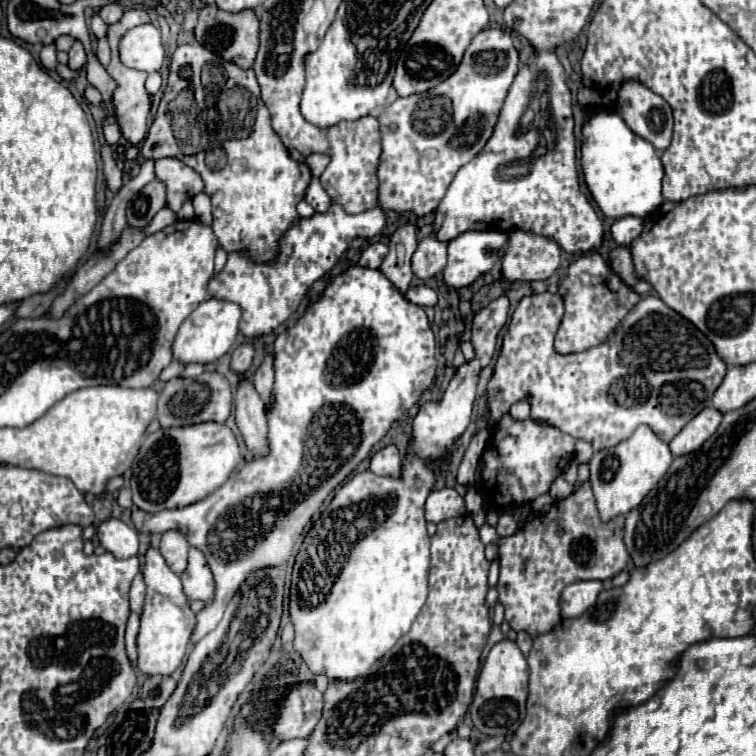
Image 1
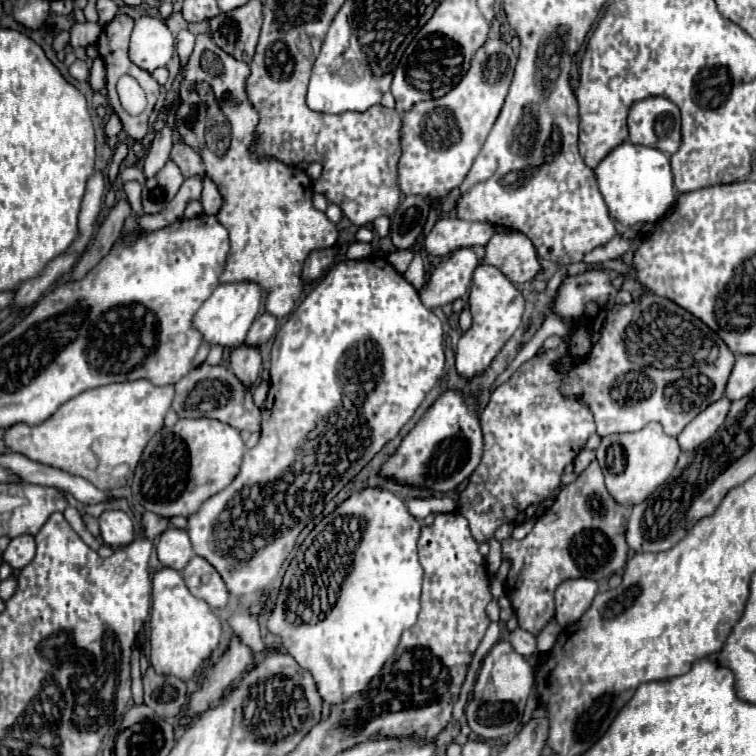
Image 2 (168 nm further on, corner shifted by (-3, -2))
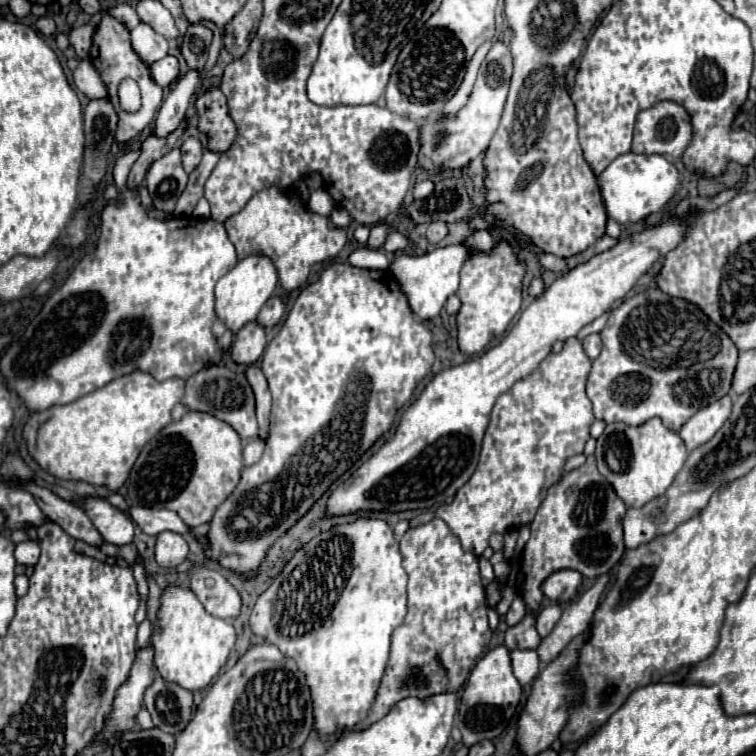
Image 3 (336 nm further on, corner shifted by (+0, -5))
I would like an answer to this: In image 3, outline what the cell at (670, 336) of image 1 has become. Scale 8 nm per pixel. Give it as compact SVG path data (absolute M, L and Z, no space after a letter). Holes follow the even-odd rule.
M649 287L649 291L643 291L643 293L637 293L629 299L625 299L619 307L615 307L607 319L607 325L605 329L601 331L601 339L603 339L603 351L601 355L593 361L593 369L589 373L589 381L587 381L587 395L593 403L593 413L597 419L603 419L605 423L615 423L615 421L623 421L627 425L641 425L645 423L647 419L651 417L659 417L663 419L663 425L665 427L671 427L671 431L679 431L681 425L691 417L695 415L699 409L703 409L705 405L709 403L715 403L717 399L721 399L723 395L727 395L731 391L731 379L733 379L733 373L735 373L735 365L737 365L737 347L735 343L729 339L729 335L717 327L697 305L685 301L685 299L679 299L679 297L671 297L667 293L663 293L659 287ZM695 341L699 343L699 347L695 347ZM685 343L693 343L691 347L683 347Z

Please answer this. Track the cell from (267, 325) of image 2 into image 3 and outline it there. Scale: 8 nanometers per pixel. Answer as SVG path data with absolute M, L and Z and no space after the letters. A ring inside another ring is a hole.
M277 295L277 297L267 299L267 303L259 311L257 319L259 319L259 323L263 323L263 327L273 327L281 319L283 313L285 313L285 301L283 301L283 297Z

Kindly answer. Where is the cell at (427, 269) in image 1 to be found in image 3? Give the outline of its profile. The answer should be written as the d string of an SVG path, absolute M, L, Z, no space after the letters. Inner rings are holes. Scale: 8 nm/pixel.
M433 221L429 227L427 227L427 241L429 243L433 243L433 245L437 245L439 241L443 241L445 237L447 237L447 223L443 223L443 221Z

